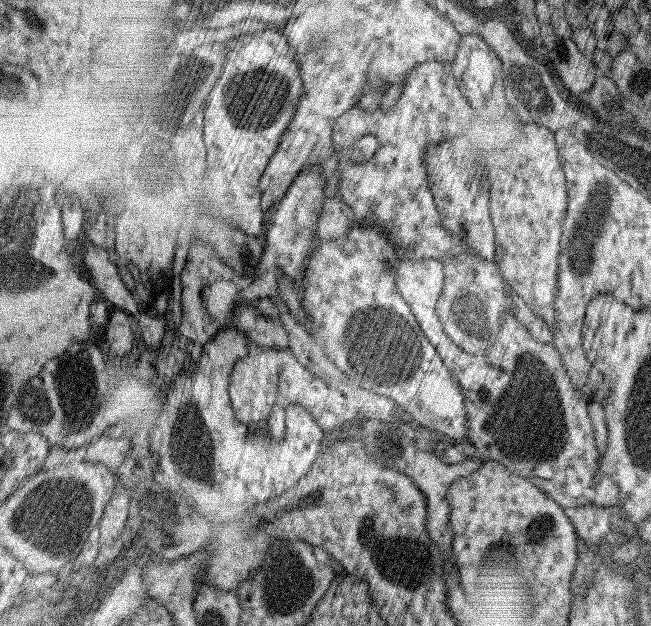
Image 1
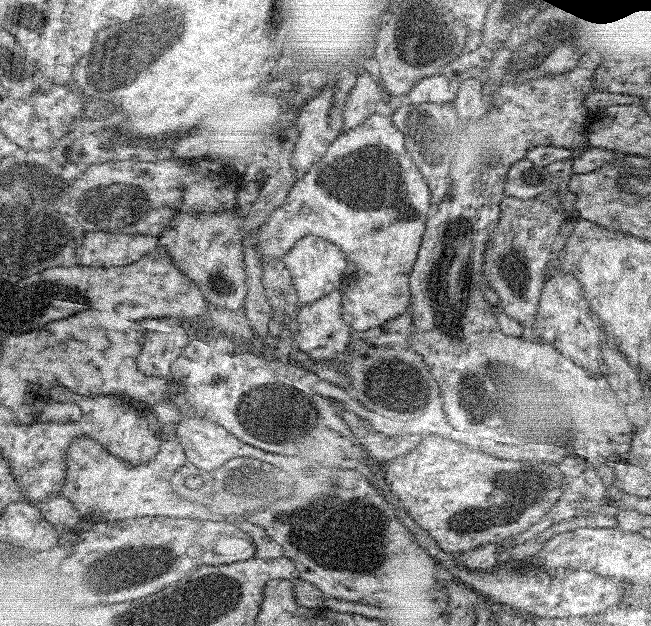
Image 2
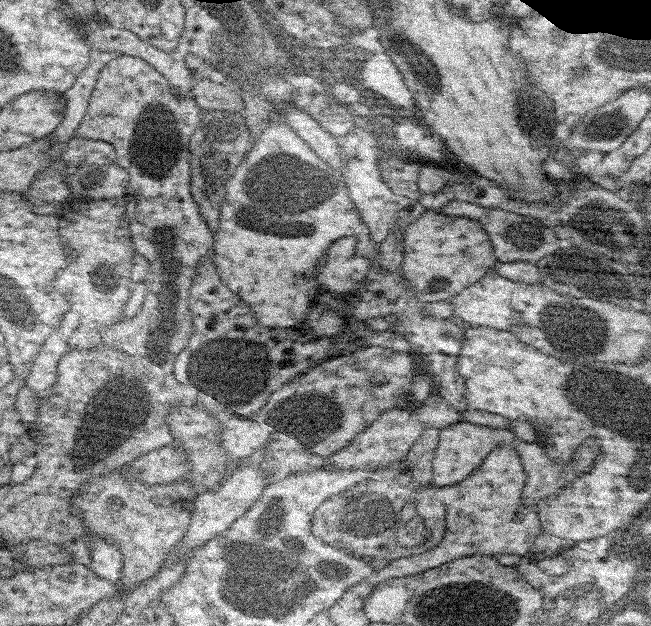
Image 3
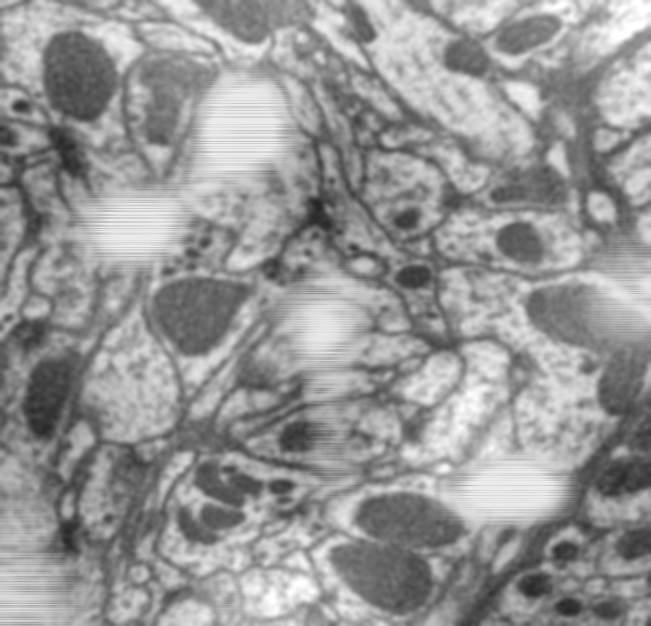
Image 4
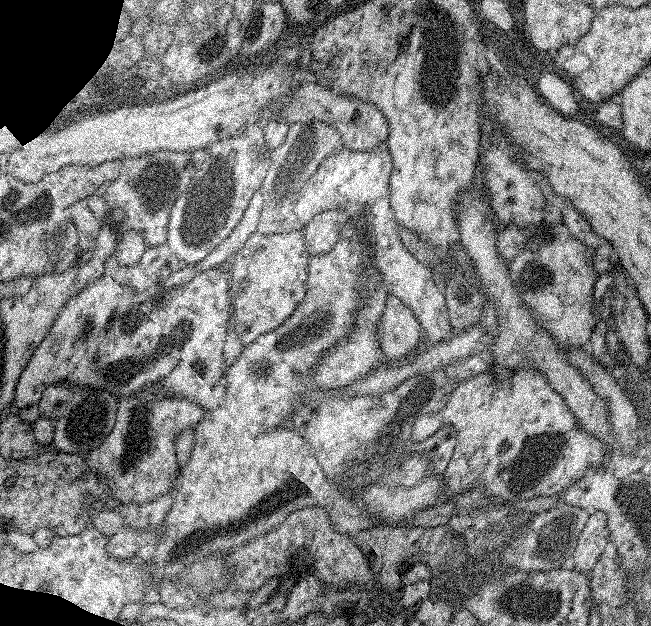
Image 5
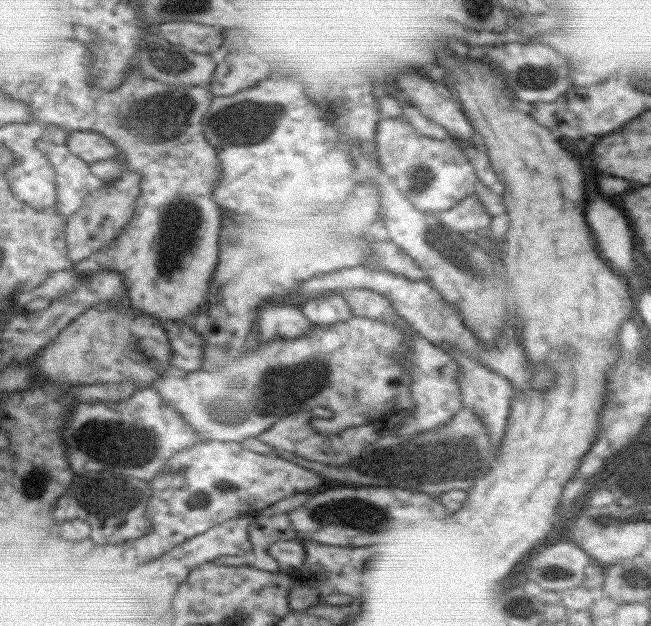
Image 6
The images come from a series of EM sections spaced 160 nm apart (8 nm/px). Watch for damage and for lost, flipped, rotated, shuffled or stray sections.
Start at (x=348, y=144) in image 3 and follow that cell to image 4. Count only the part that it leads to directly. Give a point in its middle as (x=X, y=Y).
(x=353, y=229)

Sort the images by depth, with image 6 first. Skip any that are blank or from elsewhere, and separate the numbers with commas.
6, 5, 4, 3, 2, 1

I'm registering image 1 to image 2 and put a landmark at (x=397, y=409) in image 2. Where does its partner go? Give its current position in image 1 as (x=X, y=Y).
(x=408, y=440)

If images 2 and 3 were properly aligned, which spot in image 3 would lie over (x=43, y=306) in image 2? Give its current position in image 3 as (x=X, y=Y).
(x=549, y=342)

